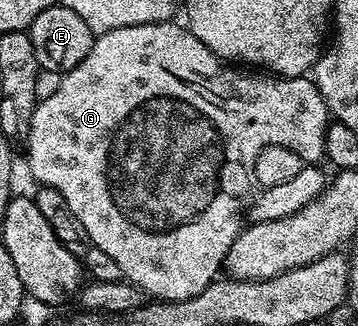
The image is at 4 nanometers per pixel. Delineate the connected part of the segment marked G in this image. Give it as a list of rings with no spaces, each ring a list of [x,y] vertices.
[[[175,20],[159,21],[134,27],[118,27],[114,31],[99,34],[93,40],[86,59],[82,59],[78,67],[61,76],[54,95],[37,100],[26,142],[28,169],[32,172],[33,179],[40,181],[36,183],[45,189],[58,191],[58,195],[66,199],[70,211],[74,211],[78,223],[82,223],[89,242],[106,251],[106,255],[110,255],[118,262],[118,267],[122,267],[123,280],[138,286],[141,294],[158,301],[190,299],[217,280],[226,255],[242,228],[240,165],[251,167],[254,159],[258,159],[258,151],[268,145],[285,145],[300,157],[301,162],[319,162],[324,157],[326,131],[330,124],[328,108],[315,81],[307,76],[278,77],[264,71],[241,71],[215,57],[183,24],[176,24]]]

